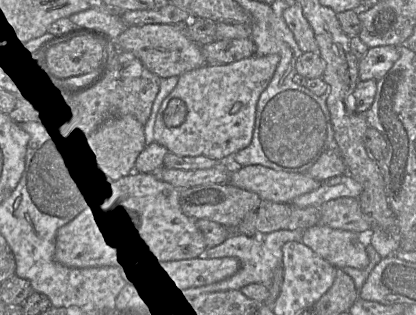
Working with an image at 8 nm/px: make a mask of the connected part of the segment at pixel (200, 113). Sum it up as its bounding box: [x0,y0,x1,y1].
[154,54,280,160]

